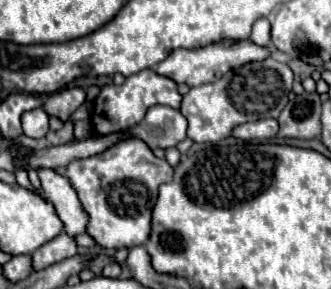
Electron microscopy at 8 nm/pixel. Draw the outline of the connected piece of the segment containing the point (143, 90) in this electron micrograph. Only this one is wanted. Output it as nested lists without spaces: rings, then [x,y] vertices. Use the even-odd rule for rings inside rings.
[[[144,69],[136,75],[130,75],[122,85],[106,85],[102,87],[100,95],[94,101],[94,111],[92,111],[92,125],[94,131],[100,135],[108,135],[108,133],[116,133],[116,131],[124,131],[132,125],[138,125],[144,115],[146,109],[152,105],[168,105],[172,109],[180,109],[180,93],[176,89],[176,83],[168,77],[160,77],[156,75],[152,69]]]

